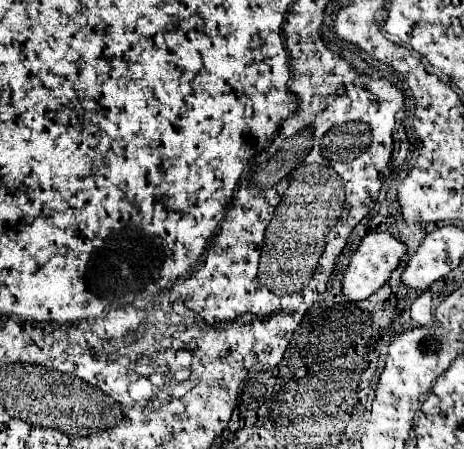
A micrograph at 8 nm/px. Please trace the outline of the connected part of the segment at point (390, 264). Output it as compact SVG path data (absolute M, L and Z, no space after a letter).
M371 232L361 240L361 246L357 248L357 252L353 254L349 268L345 272L343 278L343 294L349 300L365 300L369 298L373 292L377 292L389 278L391 272L399 266L401 258L407 254L407 246L395 238L391 232Z

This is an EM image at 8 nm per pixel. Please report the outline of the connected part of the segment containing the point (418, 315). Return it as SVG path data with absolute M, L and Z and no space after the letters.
M424 291L411 305L411 318L420 326L433 324L432 293Z

